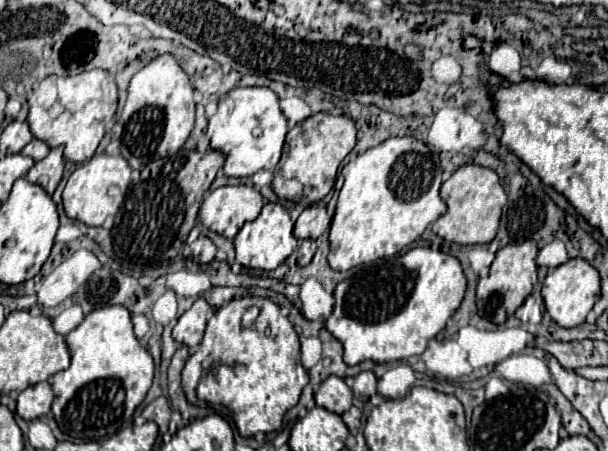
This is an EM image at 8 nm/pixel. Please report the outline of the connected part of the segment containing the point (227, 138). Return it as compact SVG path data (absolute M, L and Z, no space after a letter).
M237 87L219 101L219 111L209 119L215 125L211 149L225 155L227 177L249 177L261 169L275 169L287 135L287 119L279 109L279 97L267 87Z

